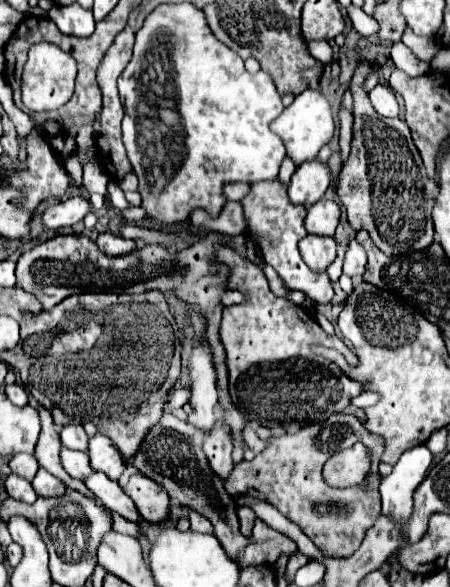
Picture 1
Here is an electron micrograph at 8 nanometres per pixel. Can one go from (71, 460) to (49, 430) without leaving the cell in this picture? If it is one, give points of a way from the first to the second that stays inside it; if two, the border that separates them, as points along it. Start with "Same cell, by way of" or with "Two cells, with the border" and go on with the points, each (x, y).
Two cells, with the border (63, 447), (60, 453), (60, 459), (64, 471), (66, 471), (66, 473), (70, 475), (70, 477), (83, 480)

